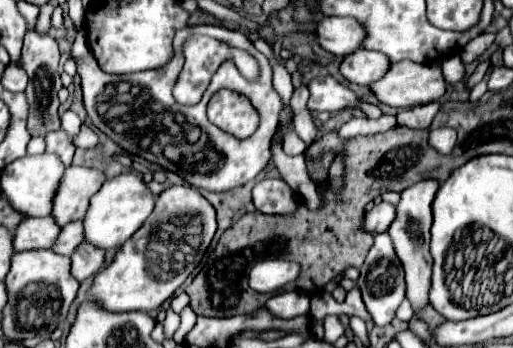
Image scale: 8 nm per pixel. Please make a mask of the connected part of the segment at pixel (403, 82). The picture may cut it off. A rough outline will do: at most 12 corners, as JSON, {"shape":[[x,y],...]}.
{"shape":[[392,63],[370,85],[384,105],[408,109],[440,99],[438,65]]}

